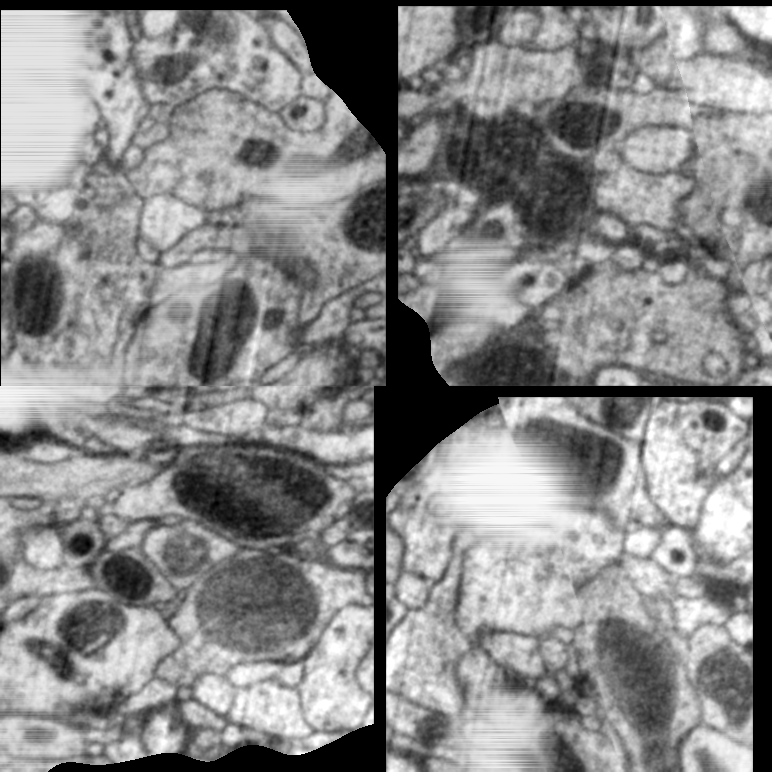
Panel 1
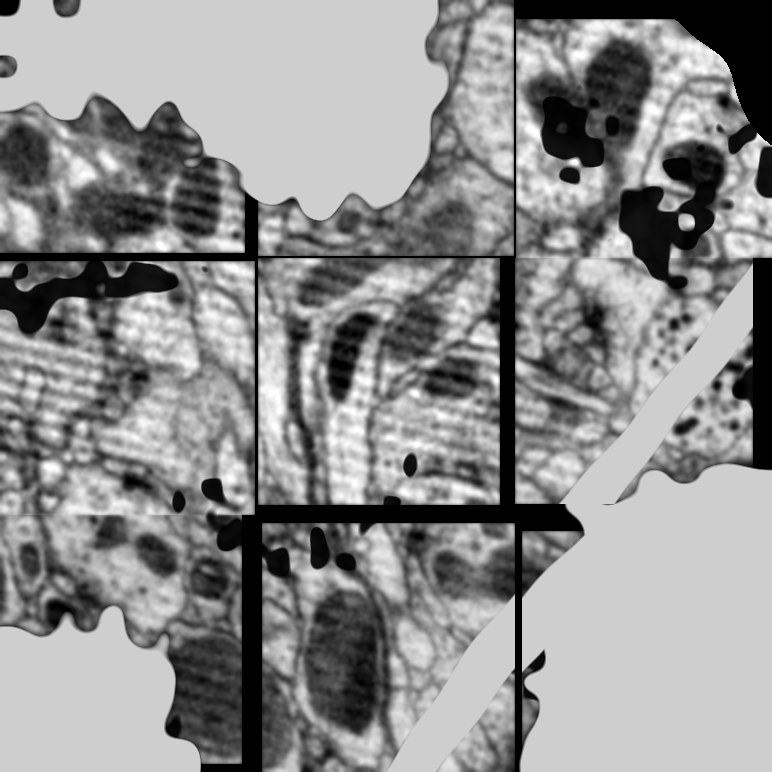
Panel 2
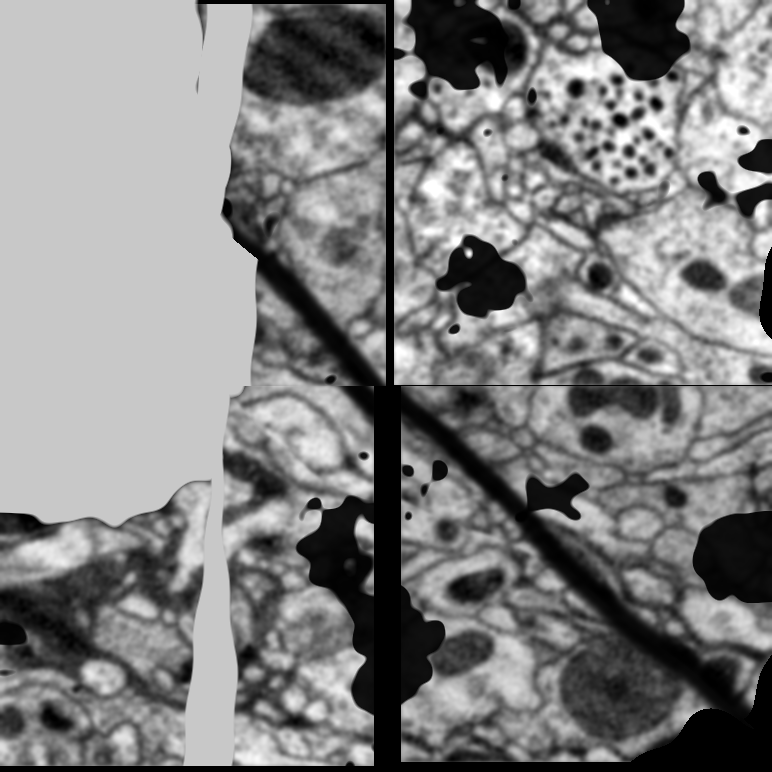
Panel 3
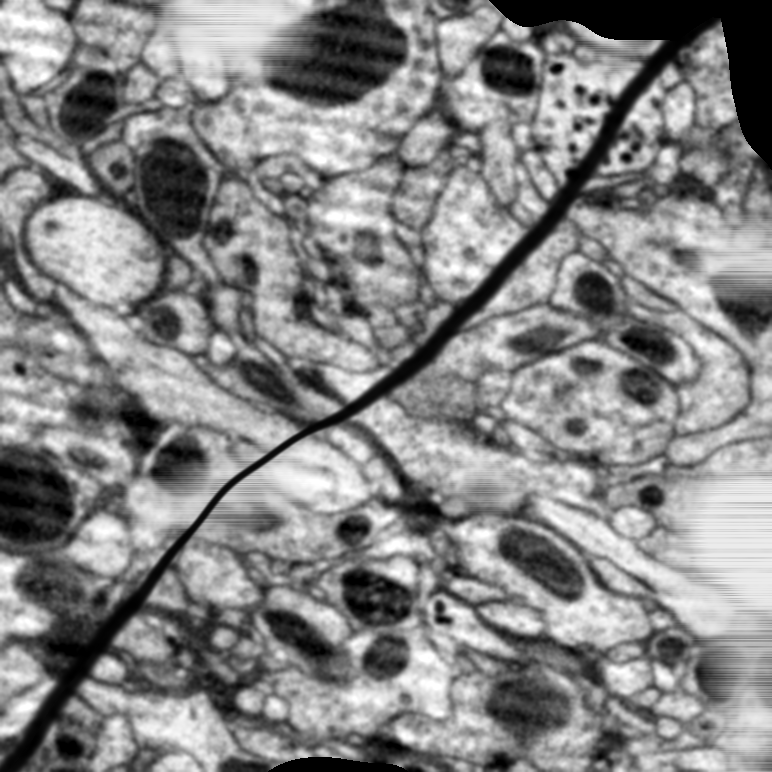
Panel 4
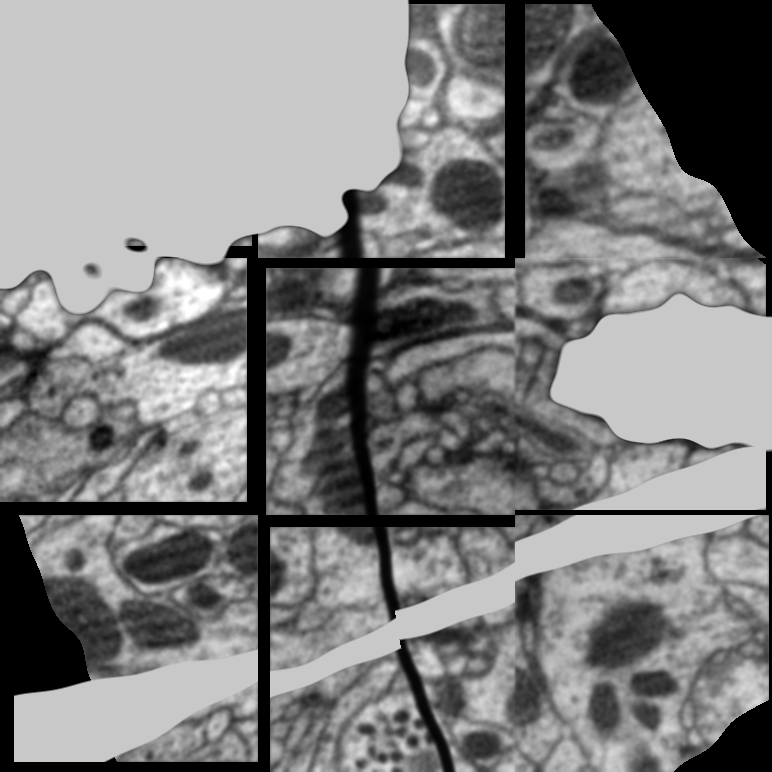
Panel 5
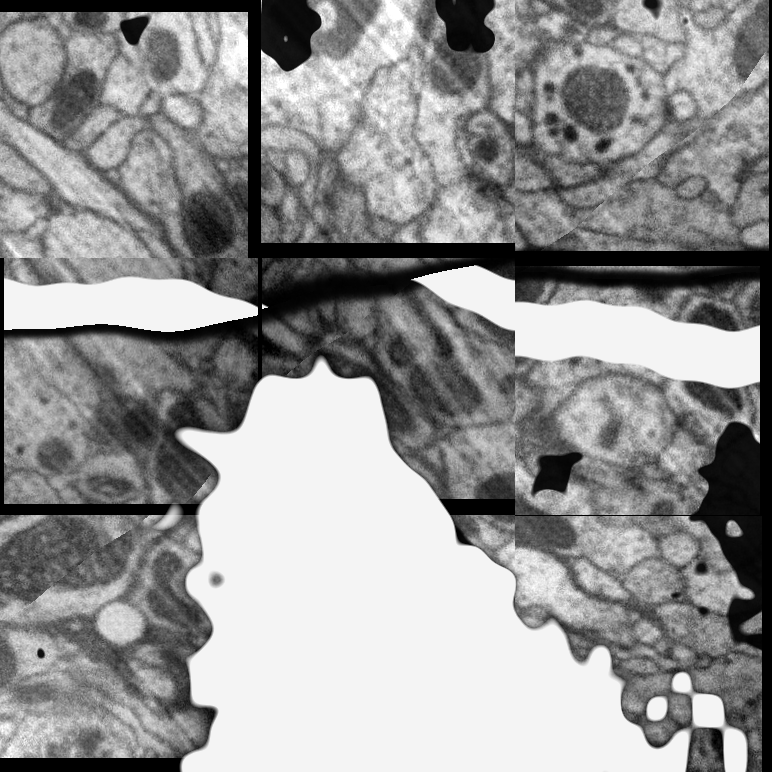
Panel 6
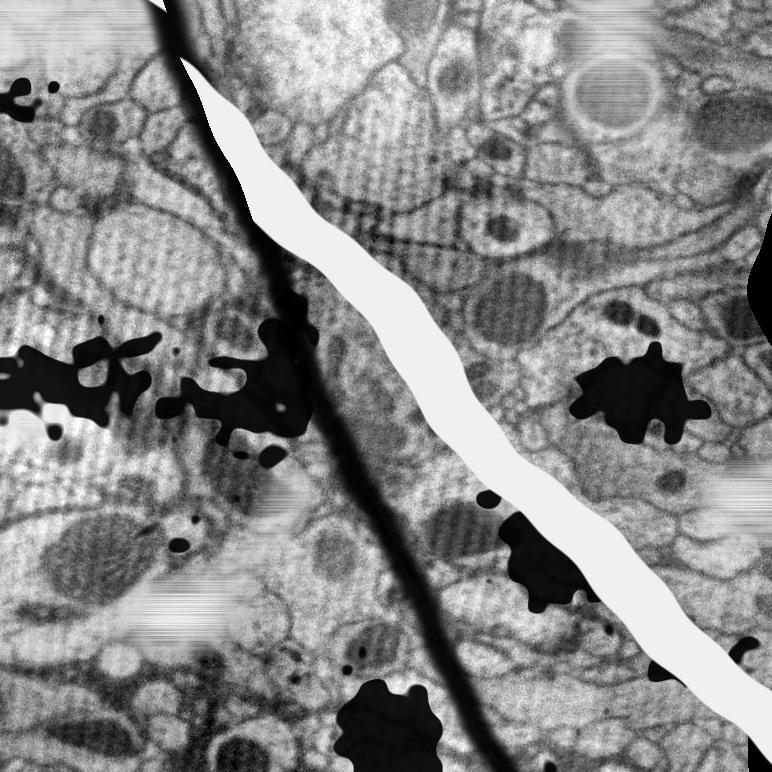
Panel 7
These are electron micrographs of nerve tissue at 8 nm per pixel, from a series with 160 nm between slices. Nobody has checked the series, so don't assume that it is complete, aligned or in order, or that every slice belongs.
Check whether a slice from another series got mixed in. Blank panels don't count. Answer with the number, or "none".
none

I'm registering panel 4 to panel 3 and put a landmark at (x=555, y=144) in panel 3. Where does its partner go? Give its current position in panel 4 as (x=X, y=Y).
(x=561, y=167)

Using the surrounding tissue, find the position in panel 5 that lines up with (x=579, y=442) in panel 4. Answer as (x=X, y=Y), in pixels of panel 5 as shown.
(x=183, y=426)

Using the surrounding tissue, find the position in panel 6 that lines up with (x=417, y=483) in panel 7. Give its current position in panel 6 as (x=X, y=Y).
(x=475, y=451)

